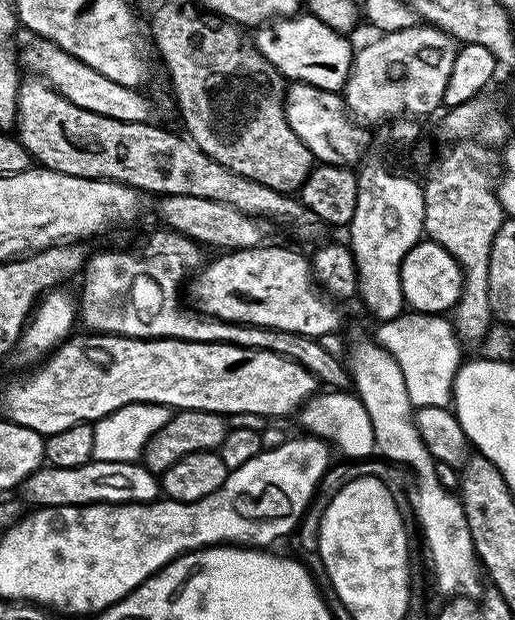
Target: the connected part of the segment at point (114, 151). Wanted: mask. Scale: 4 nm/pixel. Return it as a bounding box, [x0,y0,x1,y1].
[16,77,315,231]

